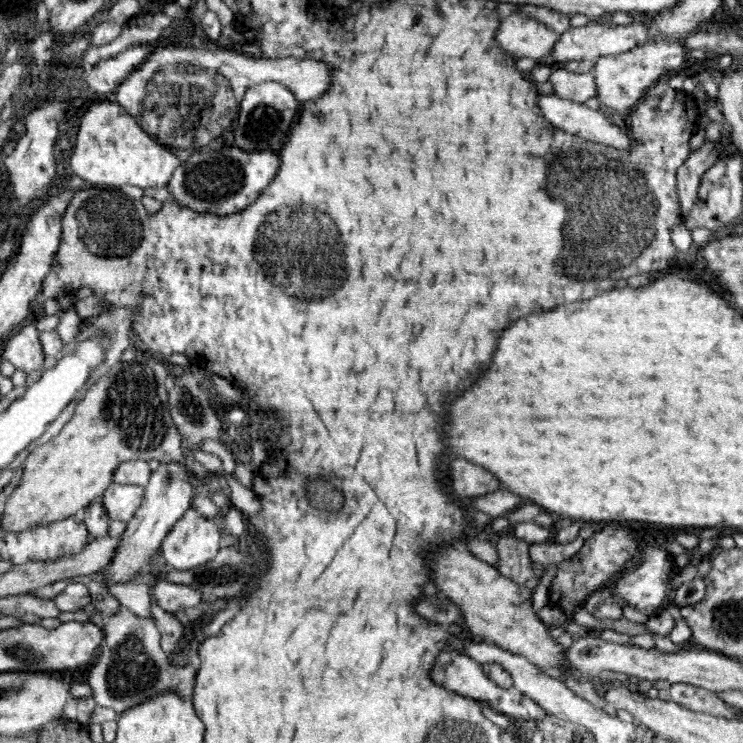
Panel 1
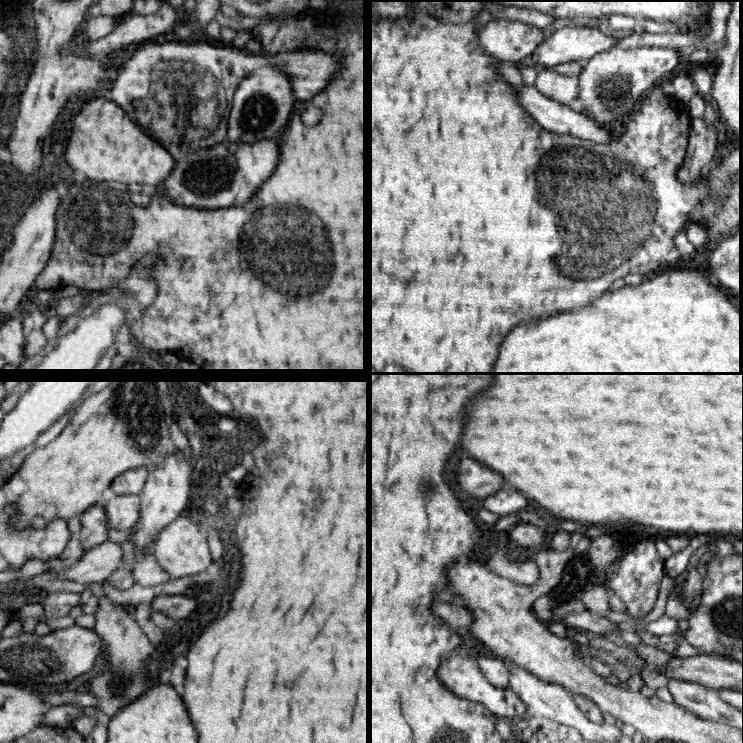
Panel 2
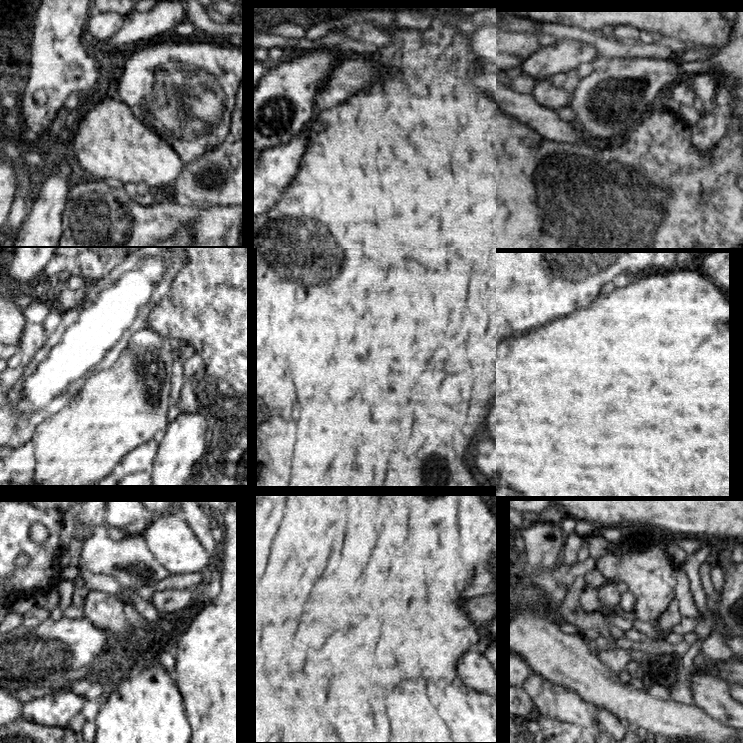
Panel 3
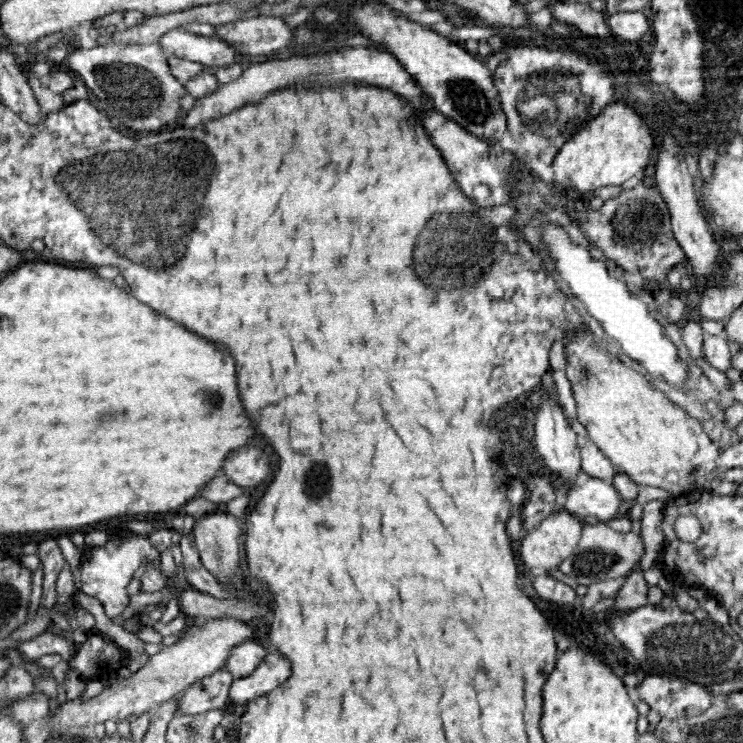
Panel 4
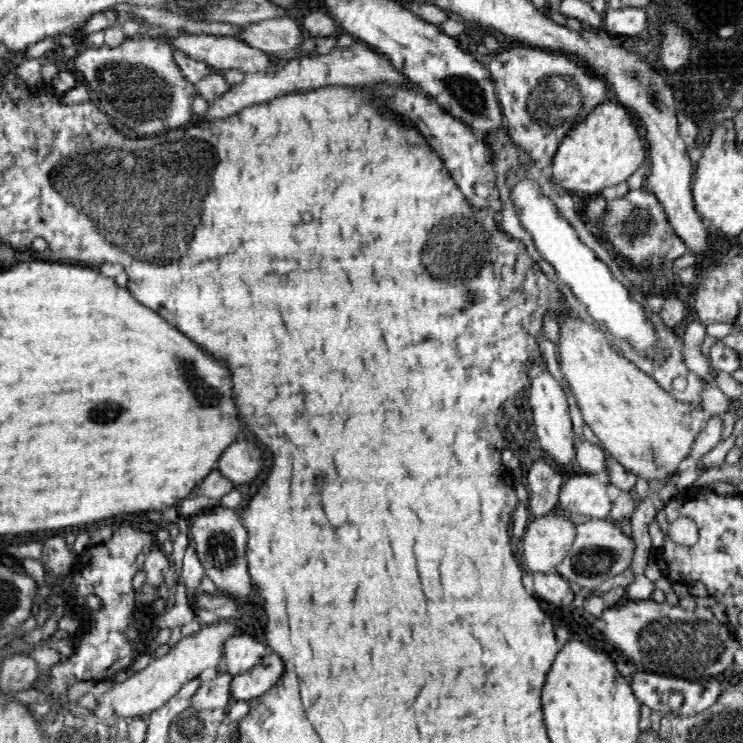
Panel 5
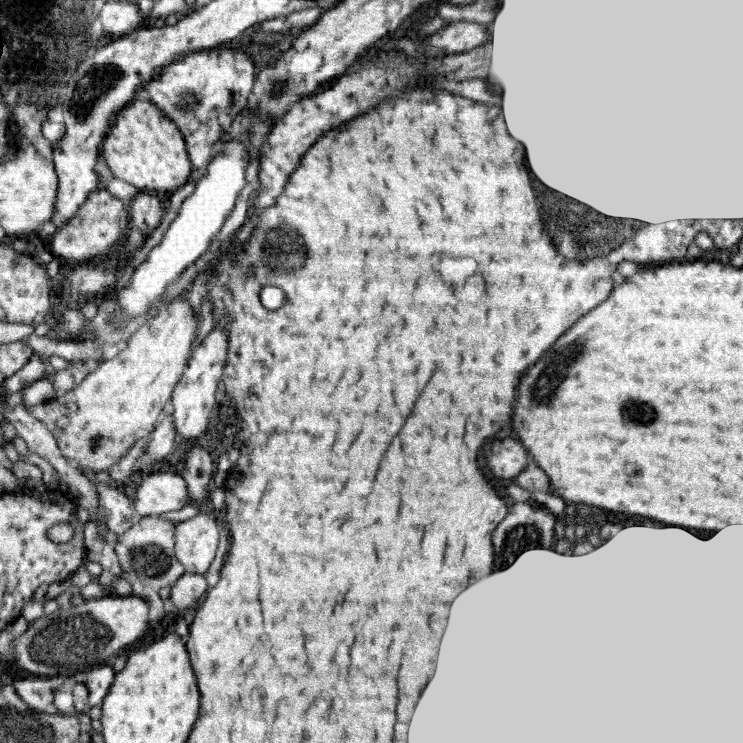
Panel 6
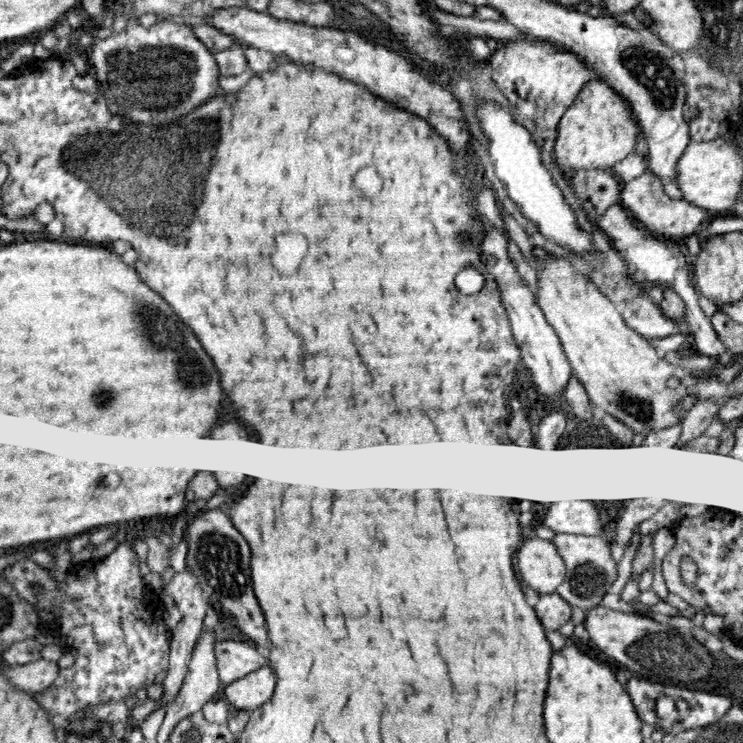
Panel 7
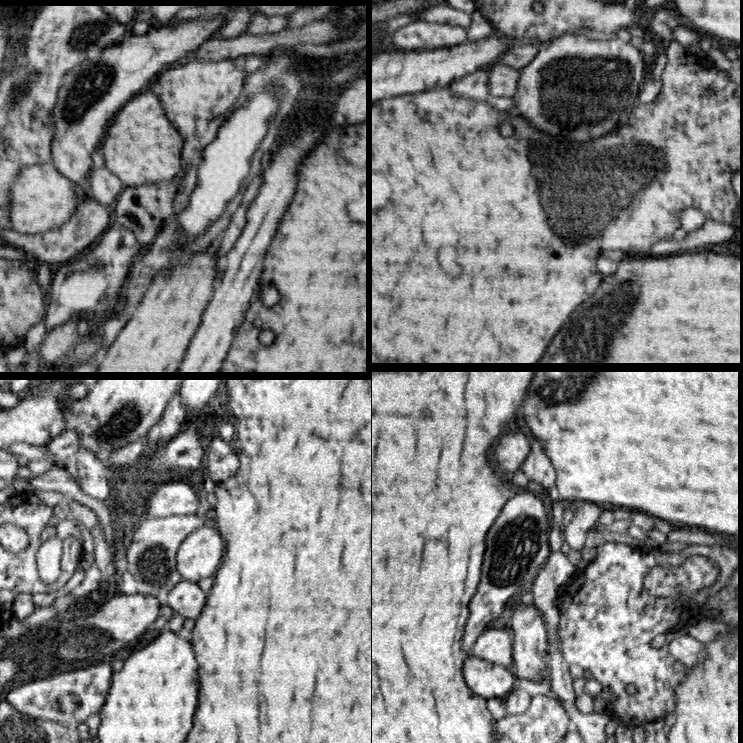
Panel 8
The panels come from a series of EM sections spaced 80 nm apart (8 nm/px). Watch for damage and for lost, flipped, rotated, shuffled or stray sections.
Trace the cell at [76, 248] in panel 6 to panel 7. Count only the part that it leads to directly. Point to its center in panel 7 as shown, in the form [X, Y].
[645, 196]

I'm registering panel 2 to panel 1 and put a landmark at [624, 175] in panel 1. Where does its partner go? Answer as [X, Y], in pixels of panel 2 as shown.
[620, 177]

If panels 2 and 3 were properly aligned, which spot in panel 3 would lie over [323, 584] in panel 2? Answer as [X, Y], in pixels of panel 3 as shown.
[337, 573]

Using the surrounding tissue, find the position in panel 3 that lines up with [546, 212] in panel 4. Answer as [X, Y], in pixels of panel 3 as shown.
[190, 209]

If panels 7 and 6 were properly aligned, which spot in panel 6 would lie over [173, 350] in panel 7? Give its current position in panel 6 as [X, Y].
[570, 367]

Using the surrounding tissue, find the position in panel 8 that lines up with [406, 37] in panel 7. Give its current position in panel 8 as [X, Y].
[332, 61]

